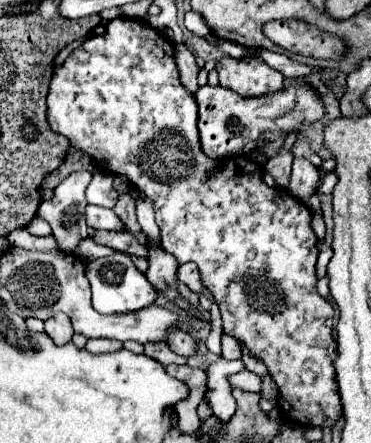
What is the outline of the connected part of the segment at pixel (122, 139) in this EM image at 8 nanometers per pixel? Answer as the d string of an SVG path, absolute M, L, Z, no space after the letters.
M112 19L106 25L106 35L102 37L90 37L86 39L78 49L72 51L72 55L66 59L64 65L56 67L54 77L50 81L50 91L48 91L48 123L50 129L68 137L70 145L76 149L86 151L88 155L92 155L92 159L100 165L100 169L114 173L114 175L126 175L130 185L136 187L138 191L142 191L144 195L148 195L148 199L152 199L154 209L156 209L156 223L160 227L160 243L162 247L176 255L178 263L186 263L186 261L194 261L198 265L198 271L204 279L204 287L212 293L214 301L220 307L222 313L222 327L228 335L236 337L238 341L242 341L254 355L256 359L260 359L268 373L272 375L276 387L278 387L278 395L280 395L280 421L288 421L290 425L304 425L304 427L332 427L340 415L342 415L342 403L340 403L340 393L338 393L338 383L336 383L336 371L334 371L334 359L336 355L336 341L332 337L332 327L334 327L334 307L332 303L328 303L318 291L316 291L316 261L318 261L318 239L310 227L310 219L312 213L310 209L292 197L292 199L282 199L278 189L268 187L266 183L262 183L262 169L252 163L248 159L248 173L242 171L240 165L220 165L220 161L212 161L212 159L204 159L204 153L200 151L200 143L198 143L198 127L196 127L196 101L194 97L184 89L184 85L180 83L178 77L178 69L174 63L174 49L172 45L162 39L162 35L150 27L144 21L138 19Z

